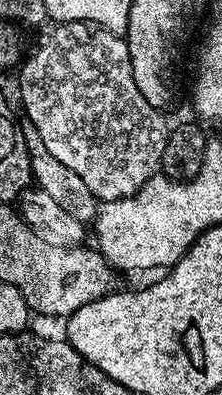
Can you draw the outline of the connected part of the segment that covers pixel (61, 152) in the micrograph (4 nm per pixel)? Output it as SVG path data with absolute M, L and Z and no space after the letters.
M60 23L53 29L55 31L35 49L34 56L30 60L27 58L21 64L20 70L17 72L17 74L19 73L18 95L22 98L23 109L26 110L25 118L30 119L32 125L36 125L44 145L48 145L48 150L52 153L52 157L56 157L56 161L61 161L63 165L68 165L68 169L72 169L72 173L77 173L83 179L84 185L88 185L88 189L99 201L107 203L134 195L152 176L159 174L168 134L166 119L162 116L165 114L159 108L148 105L148 101L144 101L144 93L140 93L140 89L136 89L136 81L132 77L132 61L123 36L112 33L95 23Z

